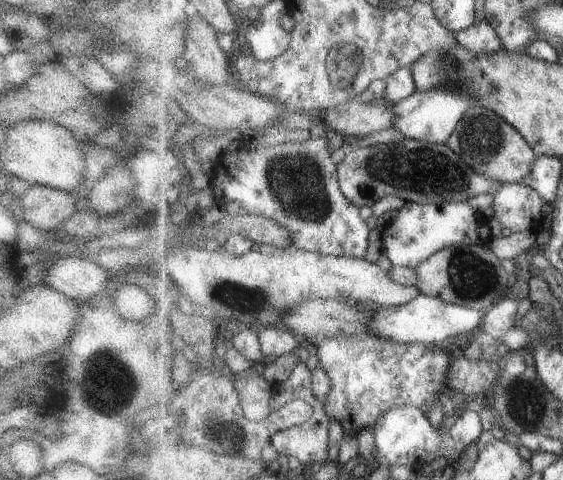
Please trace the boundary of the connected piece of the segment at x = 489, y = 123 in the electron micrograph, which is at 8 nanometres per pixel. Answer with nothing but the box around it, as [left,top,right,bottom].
[450,106,539,186]

